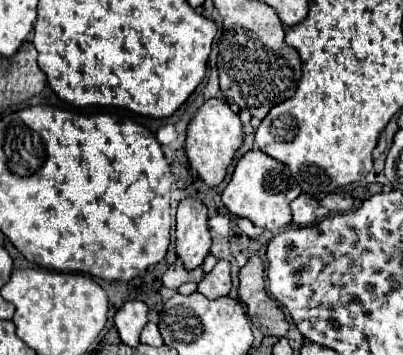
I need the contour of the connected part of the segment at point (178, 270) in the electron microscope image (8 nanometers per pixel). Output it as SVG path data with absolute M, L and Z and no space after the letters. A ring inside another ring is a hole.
M177 259L177 261L167 269L167 273L163 275L163 285L169 287L169 289L177 289L177 287L183 285L183 283L189 283L189 281L199 283L201 279L203 279L203 269L201 269L201 267L197 267L197 269L193 269L193 271L187 271L187 269L183 267L181 259Z

